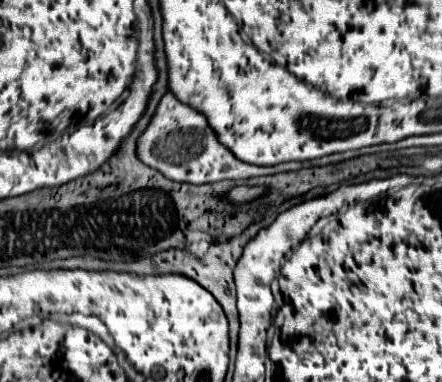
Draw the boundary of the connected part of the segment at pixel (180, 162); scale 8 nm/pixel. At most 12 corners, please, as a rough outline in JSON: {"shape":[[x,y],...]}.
{"shape":[[159,100],[135,154],[187,184],[303,168],[251,166],[217,142],[205,116]]}

